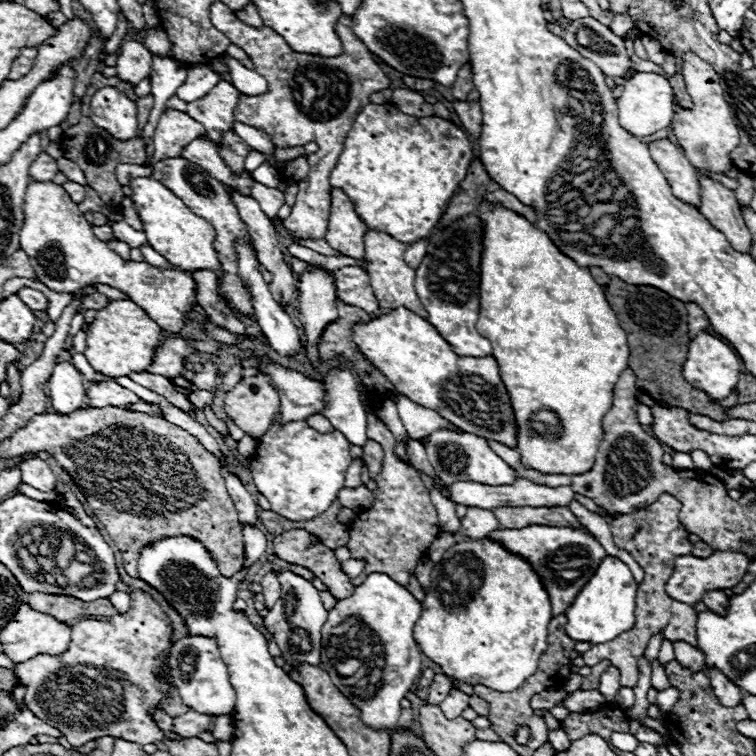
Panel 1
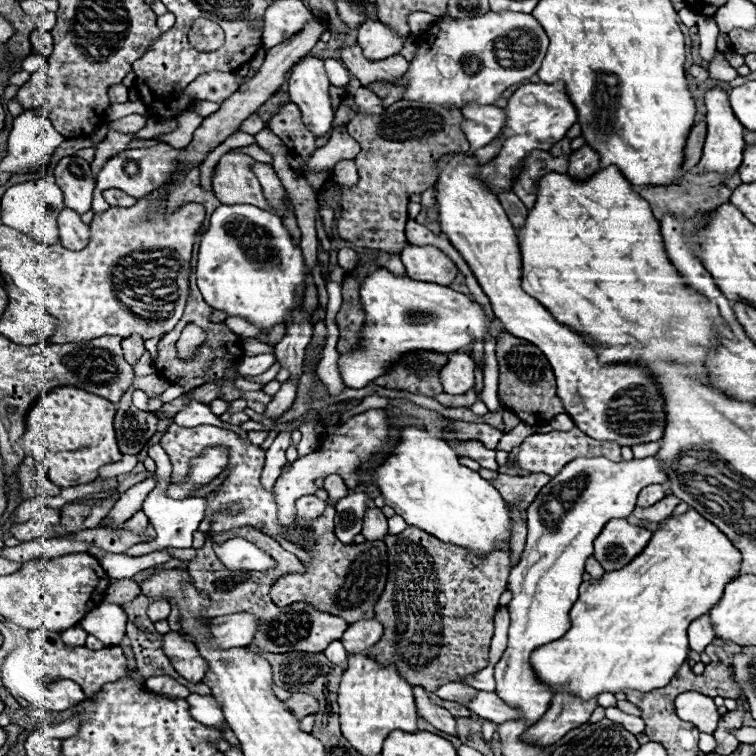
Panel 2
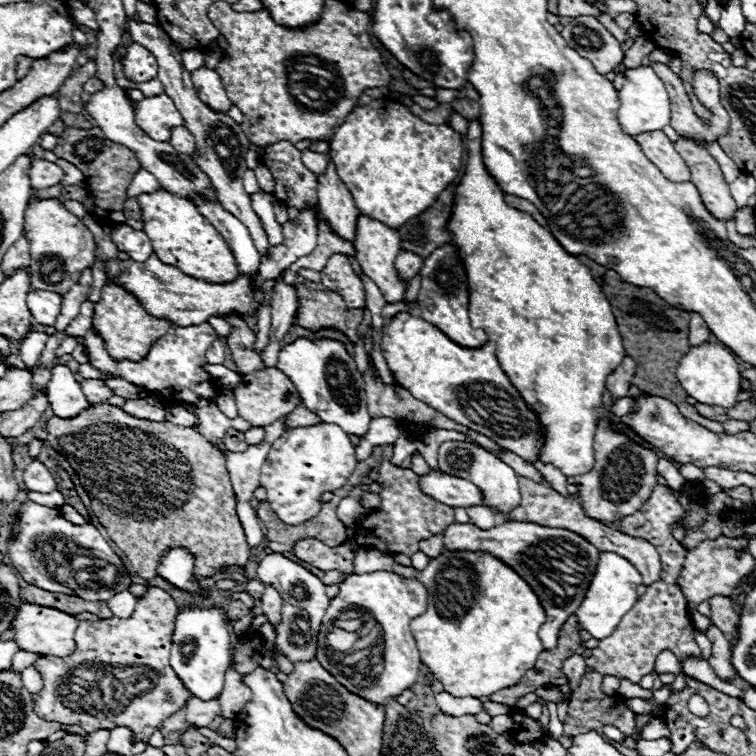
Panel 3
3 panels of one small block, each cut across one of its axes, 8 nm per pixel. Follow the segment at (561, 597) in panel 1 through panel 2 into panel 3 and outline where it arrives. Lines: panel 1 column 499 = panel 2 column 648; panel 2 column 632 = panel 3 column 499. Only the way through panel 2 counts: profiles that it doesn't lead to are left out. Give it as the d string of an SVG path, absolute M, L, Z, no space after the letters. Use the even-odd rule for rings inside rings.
M504 522L490 530L480 530L474 524L450 524L442 534L444 534L444 546L448 550L480 548L482 552L492 552L494 556L500 556L500 560L504 560L510 568L516 568L516 572L520 572L520 576L524 576L524 580L532 584L532 590L536 592L536 596L540 596L540 602L544 604L544 610L548 612L548 620L540 628L540 640L544 644L544 650L556 648L560 626L566 622L568 616L572 616L578 610L578 606L584 600L588 584L596 572L600 550L596 550L588 540L584 540L582 536L574 532L568 532L564 528L540 528L540 524L506 524Z

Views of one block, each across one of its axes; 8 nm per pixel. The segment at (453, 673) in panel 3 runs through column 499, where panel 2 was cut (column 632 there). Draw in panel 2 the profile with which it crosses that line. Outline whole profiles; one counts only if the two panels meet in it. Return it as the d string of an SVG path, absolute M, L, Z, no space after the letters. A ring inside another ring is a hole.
M696 510L668 518L662 528L652 534L646 548L624 568L604 572L598 580L582 582L580 596L568 612L568 632L560 640L544 644L530 654L530 666L536 678L550 688L552 696L562 690L580 700L592 700L600 692L650 692L664 688L688 656L688 624L720 600L728 580L736 578L738 568L740 552L736 546Z

